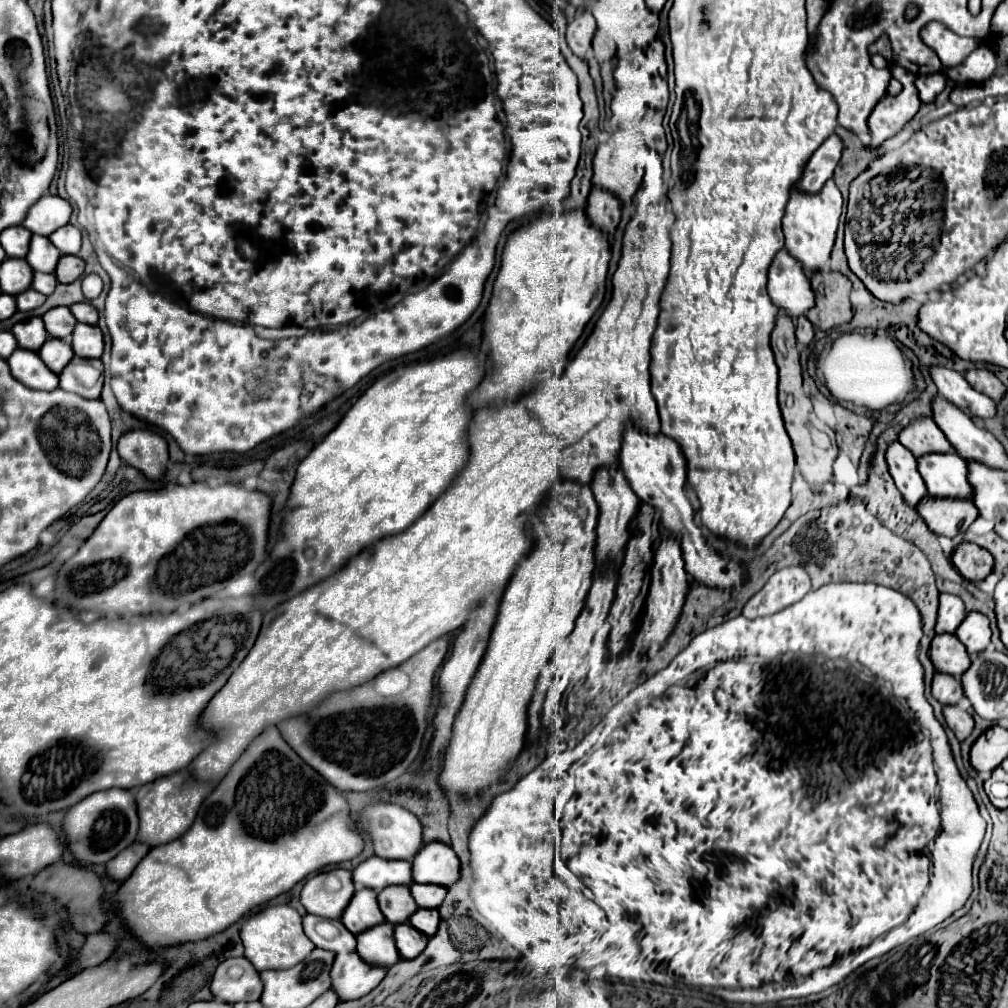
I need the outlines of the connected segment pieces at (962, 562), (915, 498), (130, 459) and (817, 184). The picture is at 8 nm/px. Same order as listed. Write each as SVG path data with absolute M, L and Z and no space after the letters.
M960 543L952 553L952 563L960 569L962 577L972 583L984 581L994 569L994 557L990 551L972 543Z
M894 441L888 447L886 461L888 461L890 475L894 479L894 485L898 485L898 491L902 493L902 497L906 497L906 503L912 509L916 509L918 501L926 497L926 485L916 469L914 455L906 447L902 447L898 441Z
M150 429L126 431L118 441L118 453L126 465L136 467L150 479L160 479L168 463L168 443Z
M830 135L808 159L796 189L810 195L818 193L824 187L824 183L832 179L832 171L838 165L840 155L842 155L842 141L838 139L838 135Z

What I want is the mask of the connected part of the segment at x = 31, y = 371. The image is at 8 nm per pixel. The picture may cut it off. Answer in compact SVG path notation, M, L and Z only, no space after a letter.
M16 349L10 359L8 365L12 369L12 375L24 383L30 389L40 389L40 391L52 391L58 387L58 375L52 373L44 361L38 357L36 351L28 351L28 349Z

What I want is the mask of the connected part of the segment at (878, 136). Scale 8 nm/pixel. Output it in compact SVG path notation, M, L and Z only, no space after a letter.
M892 65L892 77L902 83L902 93L892 97L882 97L876 107L872 109L868 117L868 129L870 129L870 143L866 145L868 151L878 149L886 139L900 133L900 129L918 113L922 101L918 97L916 89L916 75L900 65Z

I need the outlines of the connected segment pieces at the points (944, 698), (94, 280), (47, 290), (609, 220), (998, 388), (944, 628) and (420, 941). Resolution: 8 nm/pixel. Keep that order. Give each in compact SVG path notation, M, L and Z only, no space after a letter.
M936 673L932 681L932 697L942 705L958 705L964 699L964 691L956 677Z
M86 275L82 279L82 291L86 299L96 299L102 293L102 279L98 275Z
M34 273L34 281L32 281L32 289L44 293L44 295L50 295L54 293L56 289L56 277L50 275L50 273Z
M596 185L590 189L586 213L590 221L594 221L596 227L600 227L606 233L614 233L620 213L622 213L622 201L616 201L612 193L606 193L606 189L596 189Z
M970 369L964 377L976 391L988 395L996 403L1002 401L1002 397L1006 395L1006 387L1002 385L1002 381L988 369Z
M942 593L936 633L954 633L954 629L958 629L958 625L962 623L962 617L966 617L966 609L964 609L962 599L956 595Z
M410 923L396 925L394 929L396 929L394 933L396 947L404 959L414 959L426 949L428 937L424 933L418 933L418 929L414 929Z

